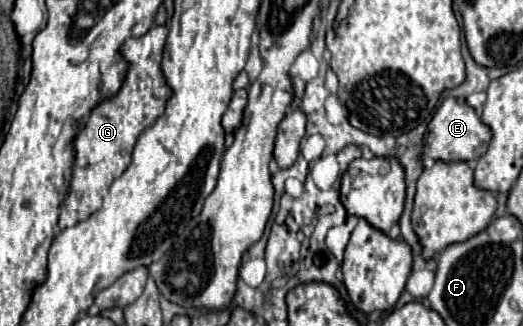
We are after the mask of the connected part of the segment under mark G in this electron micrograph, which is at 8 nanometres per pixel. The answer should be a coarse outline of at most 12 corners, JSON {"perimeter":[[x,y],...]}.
{"perimeter":[[166,25],[126,39],[120,91],[76,135],[60,229],[88,219],[172,91]]}

